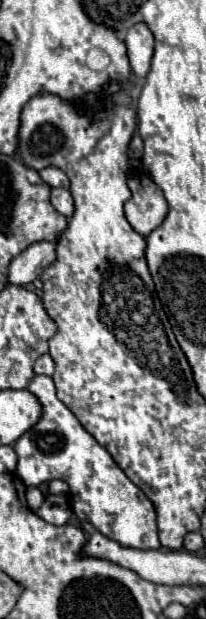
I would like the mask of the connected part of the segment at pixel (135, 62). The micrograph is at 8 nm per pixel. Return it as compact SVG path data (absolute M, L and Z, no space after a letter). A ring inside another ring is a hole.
M144 23L134 25L126 33L126 49L130 59L130 69L136 77L146 77L150 71L150 61L154 53L154 37Z

